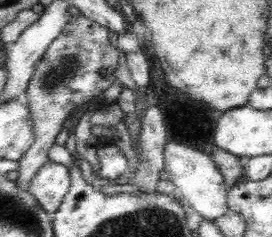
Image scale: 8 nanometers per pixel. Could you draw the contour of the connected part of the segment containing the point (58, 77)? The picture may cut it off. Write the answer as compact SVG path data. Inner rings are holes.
M84 16L70 18L64 31L54 39L42 58L36 63L34 74L23 97L33 120L35 139L32 146L17 160L16 187L27 190L35 172L48 161L48 149L54 144L62 123L74 110L88 106L116 80L118 49L110 43L109 30ZM104 70L111 70L102 75Z

